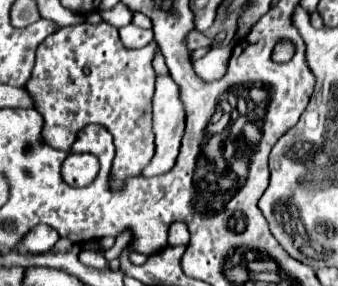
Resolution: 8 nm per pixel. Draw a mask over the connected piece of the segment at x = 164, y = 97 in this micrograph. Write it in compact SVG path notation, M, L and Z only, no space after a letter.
M156 75L154 91L154 135L156 153L150 165L142 171L144 177L168 173L176 163L180 141L184 135L184 105L178 95L178 87L170 81L170 75Z

